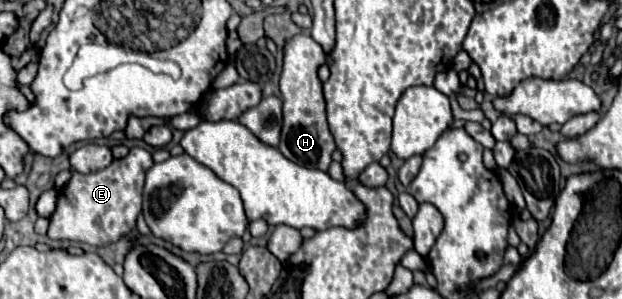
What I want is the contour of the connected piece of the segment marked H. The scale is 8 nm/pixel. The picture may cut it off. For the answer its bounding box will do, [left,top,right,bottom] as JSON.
[278,33,336,171]

